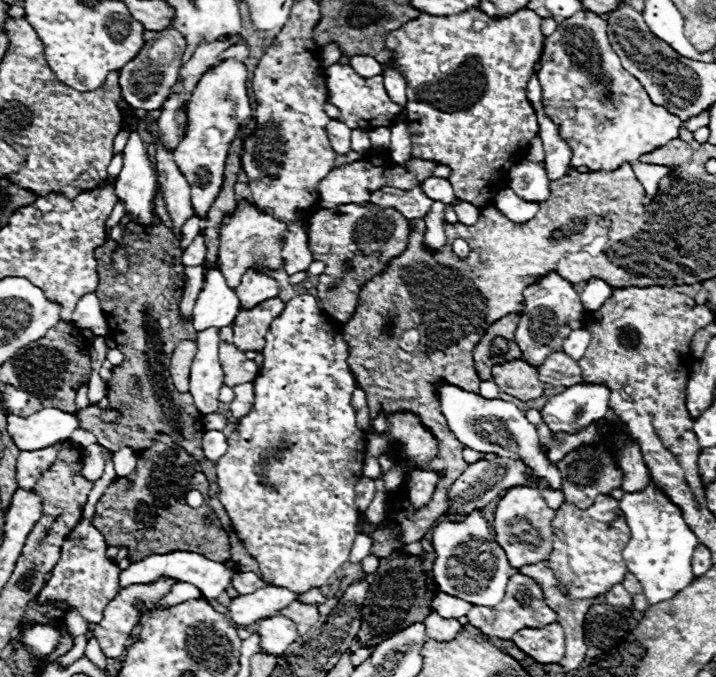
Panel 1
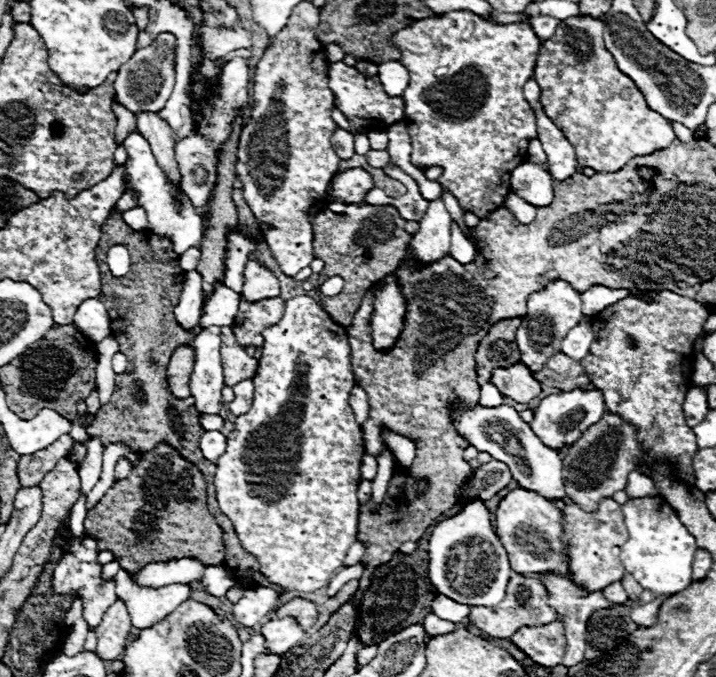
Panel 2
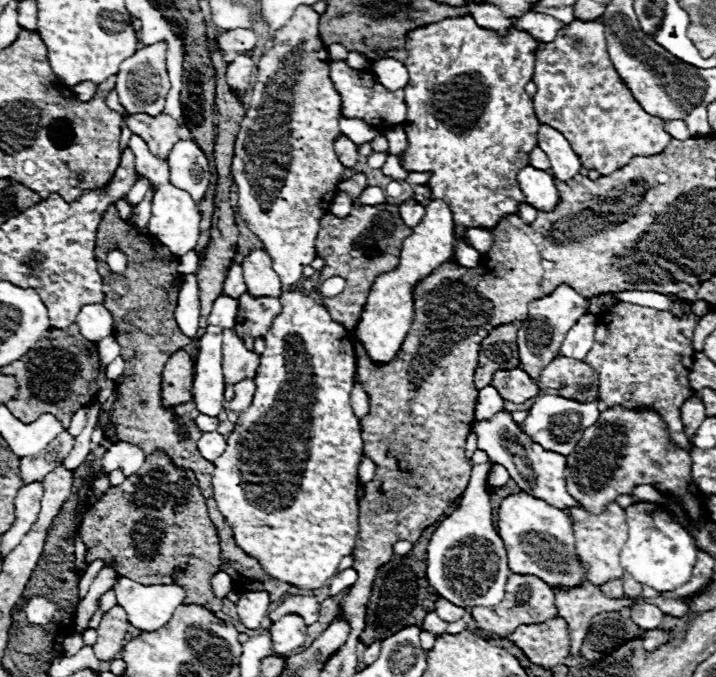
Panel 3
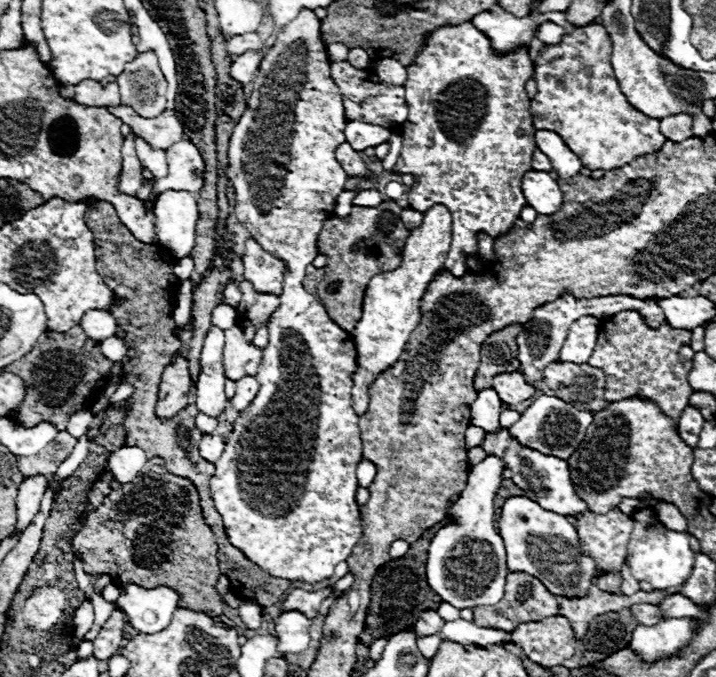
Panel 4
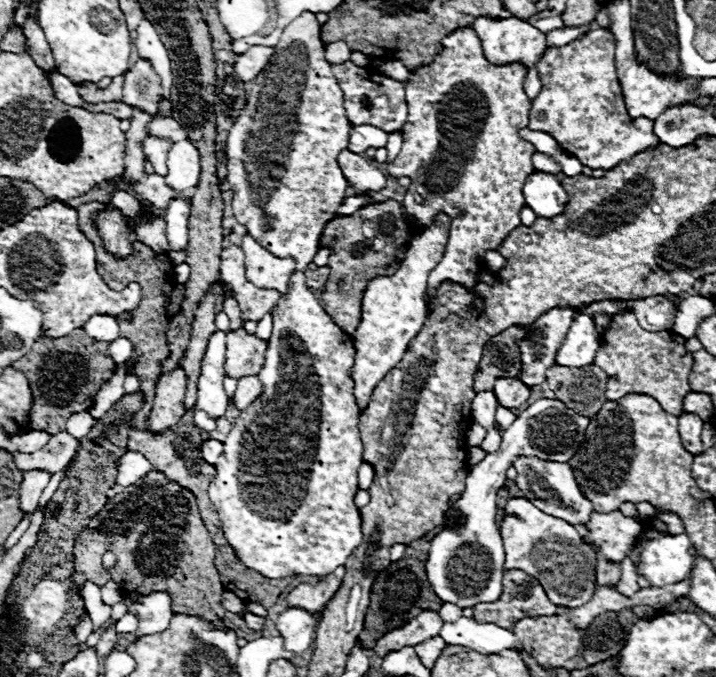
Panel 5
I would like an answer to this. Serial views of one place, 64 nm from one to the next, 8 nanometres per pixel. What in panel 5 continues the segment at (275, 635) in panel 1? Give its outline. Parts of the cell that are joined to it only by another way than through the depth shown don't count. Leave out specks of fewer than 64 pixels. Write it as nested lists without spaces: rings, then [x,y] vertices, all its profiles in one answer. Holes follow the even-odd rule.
[[[286,608],[278,622],[276,628],[284,640],[284,648],[300,654],[306,648],[312,646],[312,632],[314,632],[314,616],[308,614],[302,608]]]

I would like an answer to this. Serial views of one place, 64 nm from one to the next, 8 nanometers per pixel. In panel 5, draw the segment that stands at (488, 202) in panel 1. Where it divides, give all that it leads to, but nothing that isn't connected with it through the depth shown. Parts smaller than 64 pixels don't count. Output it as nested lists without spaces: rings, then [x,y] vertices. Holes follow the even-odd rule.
[[[458,28],[442,38],[442,52],[434,58],[432,64],[420,66],[410,72],[406,86],[408,100],[408,120],[402,128],[402,150],[398,158],[388,164],[390,176],[408,176],[412,180],[404,196],[404,212],[414,216],[418,222],[414,228],[424,228],[430,224],[434,214],[446,212],[452,218],[448,248],[438,268],[428,276],[426,300],[430,300],[440,282],[452,280],[472,288],[480,282],[478,274],[484,268],[484,252],[496,250],[502,240],[520,226],[520,210],[526,206],[522,186],[532,168],[532,154],[536,152],[534,144],[518,136],[520,128],[526,128],[530,118],[532,100],[524,92],[528,68],[512,62],[496,66],[486,60],[480,36],[474,28]]]

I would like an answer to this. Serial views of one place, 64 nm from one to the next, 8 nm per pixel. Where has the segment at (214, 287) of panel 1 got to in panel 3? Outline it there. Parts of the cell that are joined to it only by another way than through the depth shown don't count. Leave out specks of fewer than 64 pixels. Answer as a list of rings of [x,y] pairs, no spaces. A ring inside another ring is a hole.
[[[220,294],[214,300],[214,306],[208,316],[208,324],[220,326],[220,328],[234,328],[236,324],[236,314],[238,314],[238,300],[226,294]]]

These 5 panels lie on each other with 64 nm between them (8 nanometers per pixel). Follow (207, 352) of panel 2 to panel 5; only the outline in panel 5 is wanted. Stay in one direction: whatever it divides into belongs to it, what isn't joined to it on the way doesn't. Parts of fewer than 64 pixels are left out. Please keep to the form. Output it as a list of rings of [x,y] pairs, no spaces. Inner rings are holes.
[[[216,330],[210,336],[210,342],[206,346],[204,358],[202,358],[202,372],[198,382],[198,398],[196,408],[204,410],[206,414],[220,418],[224,416],[230,398],[224,392],[222,380],[226,376],[224,372],[224,352],[226,352],[226,332]],[[220,360],[222,360],[222,378],[220,378]]]

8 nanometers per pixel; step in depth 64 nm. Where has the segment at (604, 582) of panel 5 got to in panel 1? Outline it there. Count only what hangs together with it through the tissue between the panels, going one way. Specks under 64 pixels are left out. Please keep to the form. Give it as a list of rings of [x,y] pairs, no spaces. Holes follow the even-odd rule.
[[[622,584],[614,586],[608,594],[606,594],[606,602],[608,604],[614,604],[618,608],[632,608],[634,602],[632,602],[632,596],[626,592],[626,588]]]

